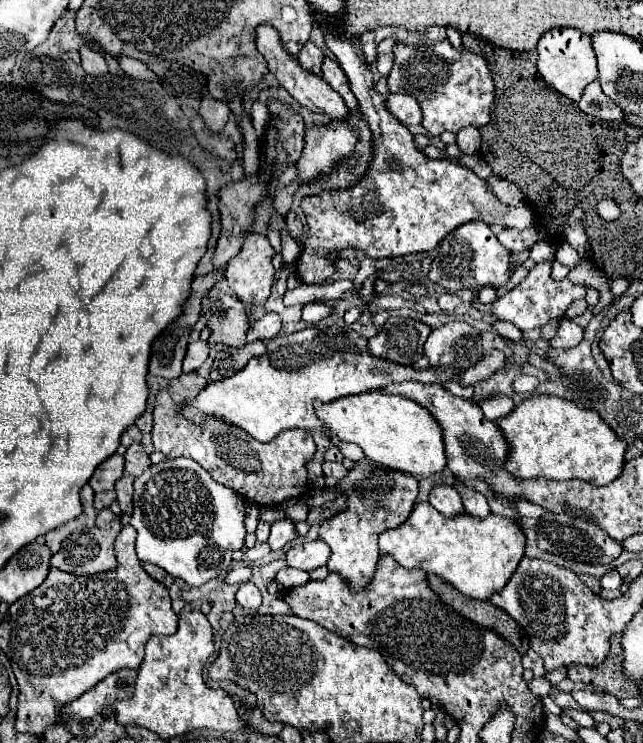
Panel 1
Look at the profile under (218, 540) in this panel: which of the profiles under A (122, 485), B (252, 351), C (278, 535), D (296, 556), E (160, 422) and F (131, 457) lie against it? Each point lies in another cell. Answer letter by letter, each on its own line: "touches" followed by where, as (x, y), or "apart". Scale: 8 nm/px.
A: touches (132, 496)
B: apart
C: apart
D: apart
E: touches (209, 473)
F: touches (143, 472)

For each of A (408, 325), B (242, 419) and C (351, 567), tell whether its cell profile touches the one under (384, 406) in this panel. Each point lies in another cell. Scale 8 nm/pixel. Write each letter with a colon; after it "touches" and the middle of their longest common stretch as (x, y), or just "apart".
A: apart
B: touches (332, 401)
C: touches (389, 467)

